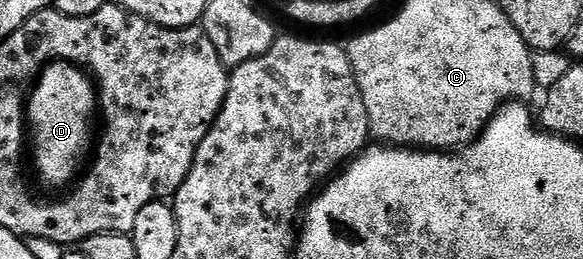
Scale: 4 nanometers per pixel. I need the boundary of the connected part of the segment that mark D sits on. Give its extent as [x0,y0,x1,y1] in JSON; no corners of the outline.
[26,61,98,186]

